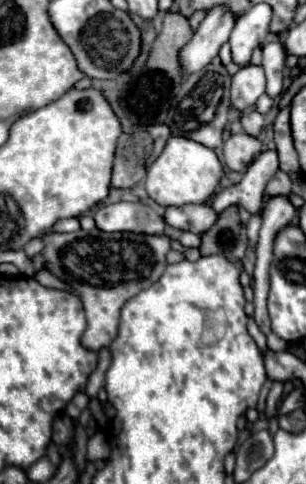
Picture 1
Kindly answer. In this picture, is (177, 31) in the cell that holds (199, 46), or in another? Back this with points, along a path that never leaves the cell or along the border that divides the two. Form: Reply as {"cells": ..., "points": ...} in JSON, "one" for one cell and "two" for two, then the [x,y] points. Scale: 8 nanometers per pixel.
{"cells":"two","points":[[186,77],[183,67],[181,66],[179,60],[179,54],[181,53],[183,46],[187,45],[191,41],[191,38],[194,36],[194,31]]}

